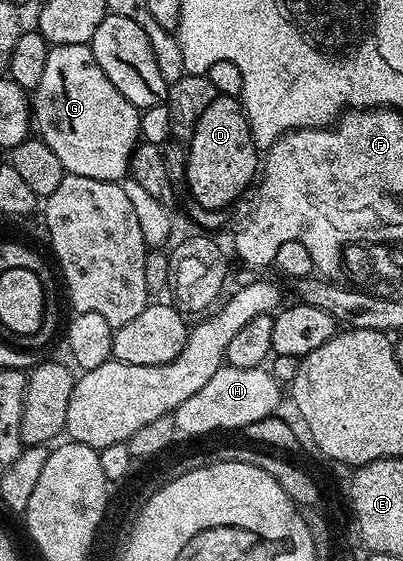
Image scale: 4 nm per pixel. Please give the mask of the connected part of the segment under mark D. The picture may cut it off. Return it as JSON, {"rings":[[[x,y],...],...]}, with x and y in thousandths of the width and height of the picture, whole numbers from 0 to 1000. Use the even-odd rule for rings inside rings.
{"rings":[[[536,173],[494,207],[486,225],[471,234],[471,244],[476,255],[467,260],[467,298],[457,310],[467,316],[474,358],[504,374],[546,378],[615,330],[623,333],[640,310],[640,255],[625,246],[625,230],[598,176]]]}

